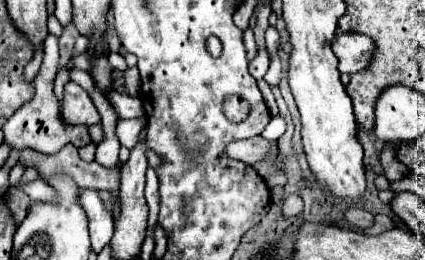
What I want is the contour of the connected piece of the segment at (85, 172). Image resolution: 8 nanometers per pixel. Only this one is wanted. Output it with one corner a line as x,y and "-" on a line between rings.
66,143
58,153
54,155
44,155
44,153
38,153
34,149
22,149
18,153
18,163
24,165
24,169
36,169
40,177
52,177
52,175
66,175
70,177
74,183
78,183
78,187
86,187
86,189
98,189
98,191
110,191
114,195
114,207
112,207
112,217
118,219
120,215
120,169
122,169
122,163
118,163
116,167
102,167
98,165
96,161
92,163
86,163
78,157
78,151
72,143

